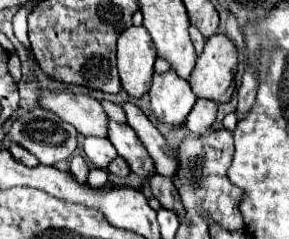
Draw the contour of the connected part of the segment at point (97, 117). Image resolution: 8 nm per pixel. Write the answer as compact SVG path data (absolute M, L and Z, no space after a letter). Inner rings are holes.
M38 89L38 97L44 109L50 109L62 121L74 125L80 135L108 137L110 119L96 99L74 93L50 93L46 89Z

